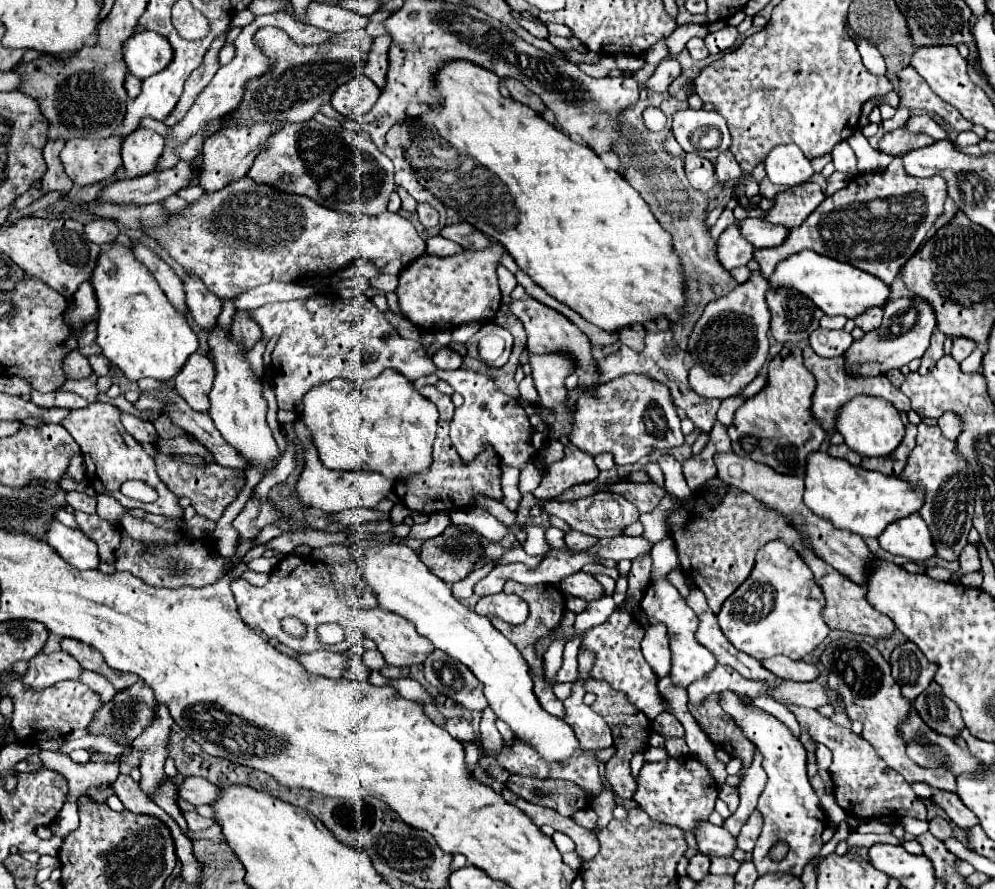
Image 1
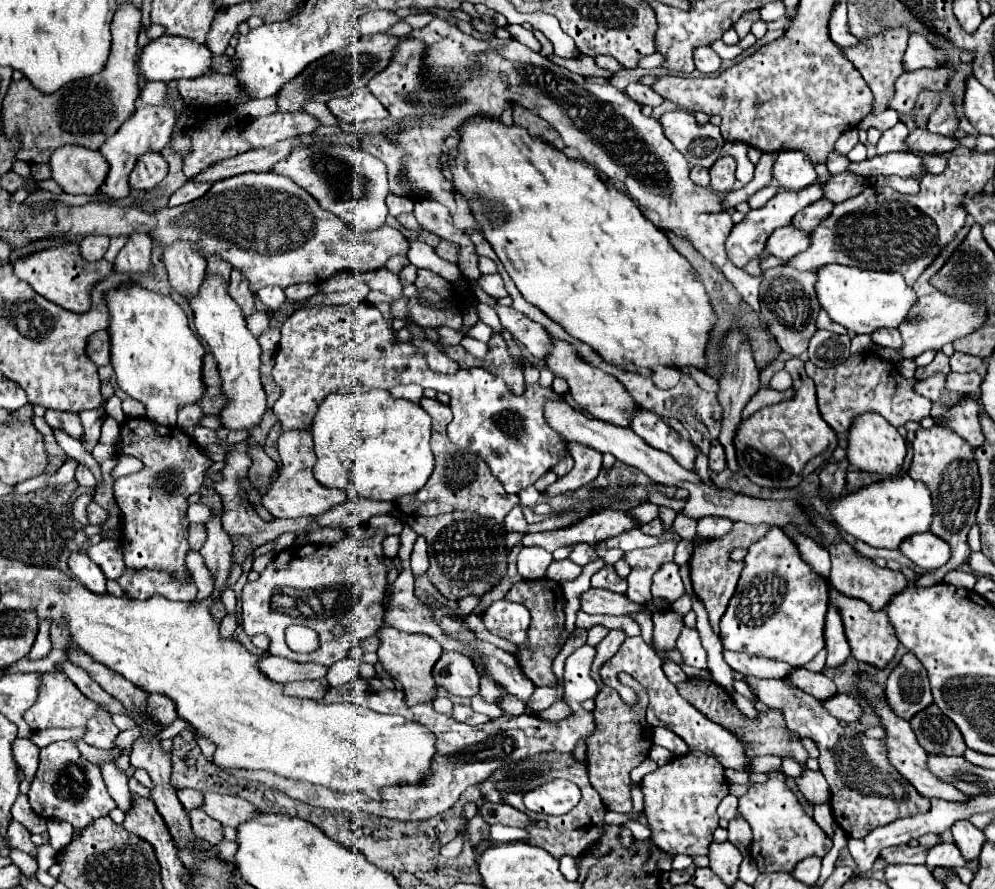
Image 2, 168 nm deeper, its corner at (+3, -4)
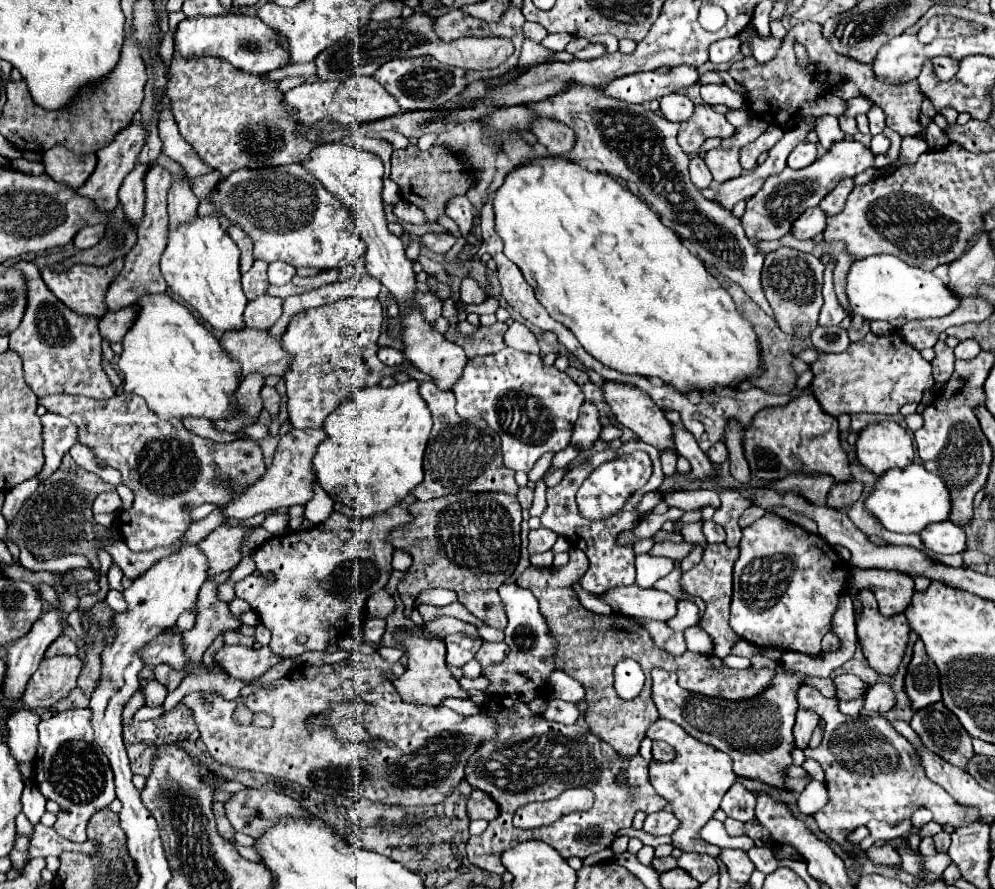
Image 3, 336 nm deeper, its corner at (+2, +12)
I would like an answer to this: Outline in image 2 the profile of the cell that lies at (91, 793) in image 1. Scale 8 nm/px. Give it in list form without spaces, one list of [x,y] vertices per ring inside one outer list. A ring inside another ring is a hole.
[[[54,742],[40,750],[40,768],[30,784],[28,798],[36,816],[44,820],[66,820],[74,826],[74,830],[92,824],[96,818],[108,816],[116,806],[108,794],[100,766],[86,762],[72,742]]]

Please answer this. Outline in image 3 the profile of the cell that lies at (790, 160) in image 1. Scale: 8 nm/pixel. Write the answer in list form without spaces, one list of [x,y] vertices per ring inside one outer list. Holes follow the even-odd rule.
[[[801,142],[797,144],[797,148],[793,148],[793,152],[789,154],[787,166],[789,168],[805,168],[809,164],[813,164],[817,158],[817,146],[813,142]]]

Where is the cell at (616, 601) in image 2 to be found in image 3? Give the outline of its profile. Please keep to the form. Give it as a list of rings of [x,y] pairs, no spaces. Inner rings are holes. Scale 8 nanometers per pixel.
[[[633,584],[629,588],[617,588],[617,592],[609,592],[609,596],[601,596],[601,598],[613,610],[625,612],[625,616],[633,616],[633,618],[667,622],[677,614],[677,600],[655,588],[643,590]]]

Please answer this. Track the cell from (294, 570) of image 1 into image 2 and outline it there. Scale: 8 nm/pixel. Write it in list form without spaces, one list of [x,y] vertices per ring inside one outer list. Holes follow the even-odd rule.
[[[358,526],[354,530],[348,532],[348,536],[336,544],[316,544],[316,546],[292,546],[288,550],[282,550],[274,556],[274,560],[268,564],[268,568],[264,572],[260,572],[260,578],[256,582],[246,582],[242,588],[242,626],[246,630],[248,636],[254,634],[268,634],[270,636],[270,648],[268,652],[272,656],[282,656],[282,658],[290,658],[296,662],[316,662],[316,664],[324,664],[330,666],[342,658],[348,656],[348,650],[352,646],[356,646],[356,638],[366,638],[360,636],[356,632],[374,632],[374,612],[370,612],[370,622],[366,622],[368,618],[360,614],[360,610],[382,610],[382,600],[384,600],[384,584],[386,584],[386,568],[380,562],[382,558],[382,540],[384,540],[384,532],[374,530],[370,526]],[[288,624],[304,624],[310,626],[318,636],[320,636],[320,648],[310,652],[310,654],[298,654],[292,652],[286,642],[284,642],[284,630],[288,628]],[[334,624],[348,624],[348,634],[334,640],[330,634],[330,628]]]

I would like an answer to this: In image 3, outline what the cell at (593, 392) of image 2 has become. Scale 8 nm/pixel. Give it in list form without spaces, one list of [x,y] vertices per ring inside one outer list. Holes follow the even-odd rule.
[[[605,382],[605,386],[603,386],[603,396],[605,396],[607,404],[611,406],[615,418],[617,418],[623,426],[631,428],[631,430],[637,434],[637,438],[641,438],[643,442],[655,446],[655,448],[661,450],[661,452],[665,452],[665,450],[677,452],[675,442],[673,442],[673,426],[671,426],[671,422],[665,418],[665,414],[661,412],[661,408],[657,408],[657,404],[655,404],[645,392],[641,392],[639,388],[629,386],[629,384]]]

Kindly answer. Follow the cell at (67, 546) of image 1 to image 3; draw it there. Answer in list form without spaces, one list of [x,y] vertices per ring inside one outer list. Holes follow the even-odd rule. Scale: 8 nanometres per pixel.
[[[109,590],[109,592],[107,592],[105,602],[107,602],[115,612],[127,612],[125,598],[123,598],[123,594],[121,594],[121,592],[117,592],[117,590]]]

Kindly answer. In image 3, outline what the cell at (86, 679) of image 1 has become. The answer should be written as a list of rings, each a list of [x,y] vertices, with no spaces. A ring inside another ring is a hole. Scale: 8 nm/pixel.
[[[145,706],[145,708],[139,708],[135,712],[135,720],[151,720],[151,718],[159,718],[163,714],[163,706]]]

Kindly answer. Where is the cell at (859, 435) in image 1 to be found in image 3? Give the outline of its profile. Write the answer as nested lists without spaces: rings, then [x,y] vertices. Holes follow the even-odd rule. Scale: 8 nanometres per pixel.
[[[895,422],[869,424],[859,432],[857,460],[877,476],[891,468],[905,468],[913,462],[913,440]]]

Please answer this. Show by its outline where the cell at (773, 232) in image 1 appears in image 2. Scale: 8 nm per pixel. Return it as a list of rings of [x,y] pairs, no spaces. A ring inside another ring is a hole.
[[[782,226],[768,236],[764,250],[776,258],[788,260],[796,252],[802,252],[804,248],[808,248],[808,232],[800,232],[798,228],[792,226]]]

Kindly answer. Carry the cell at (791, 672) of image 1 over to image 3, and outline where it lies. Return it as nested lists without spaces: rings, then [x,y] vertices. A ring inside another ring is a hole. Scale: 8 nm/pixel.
[[[841,674],[835,678],[835,686],[837,686],[837,698],[839,700],[853,700],[853,698],[863,698],[867,684],[863,680],[859,680],[853,674]]]

